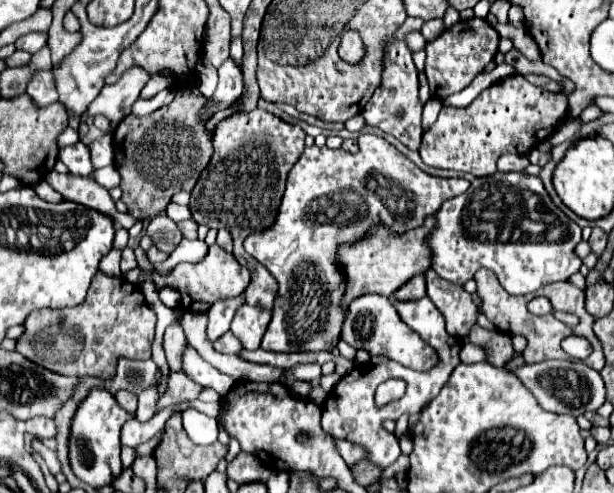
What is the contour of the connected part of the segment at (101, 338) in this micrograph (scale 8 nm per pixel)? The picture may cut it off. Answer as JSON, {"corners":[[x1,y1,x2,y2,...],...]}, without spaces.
{"corners":[[96,274,92,278,90,290,86,294,86,300,74,308,64,310,34,310,26,322,26,332,20,336,16,350,24,354,28,360,56,372,62,376,98,376,98,378,110,378,116,370,116,360,120,356,130,360,148,360,150,358,150,346,154,340,154,326,156,326,156,314,146,304,142,290,136,284,130,284,124,278]]}

